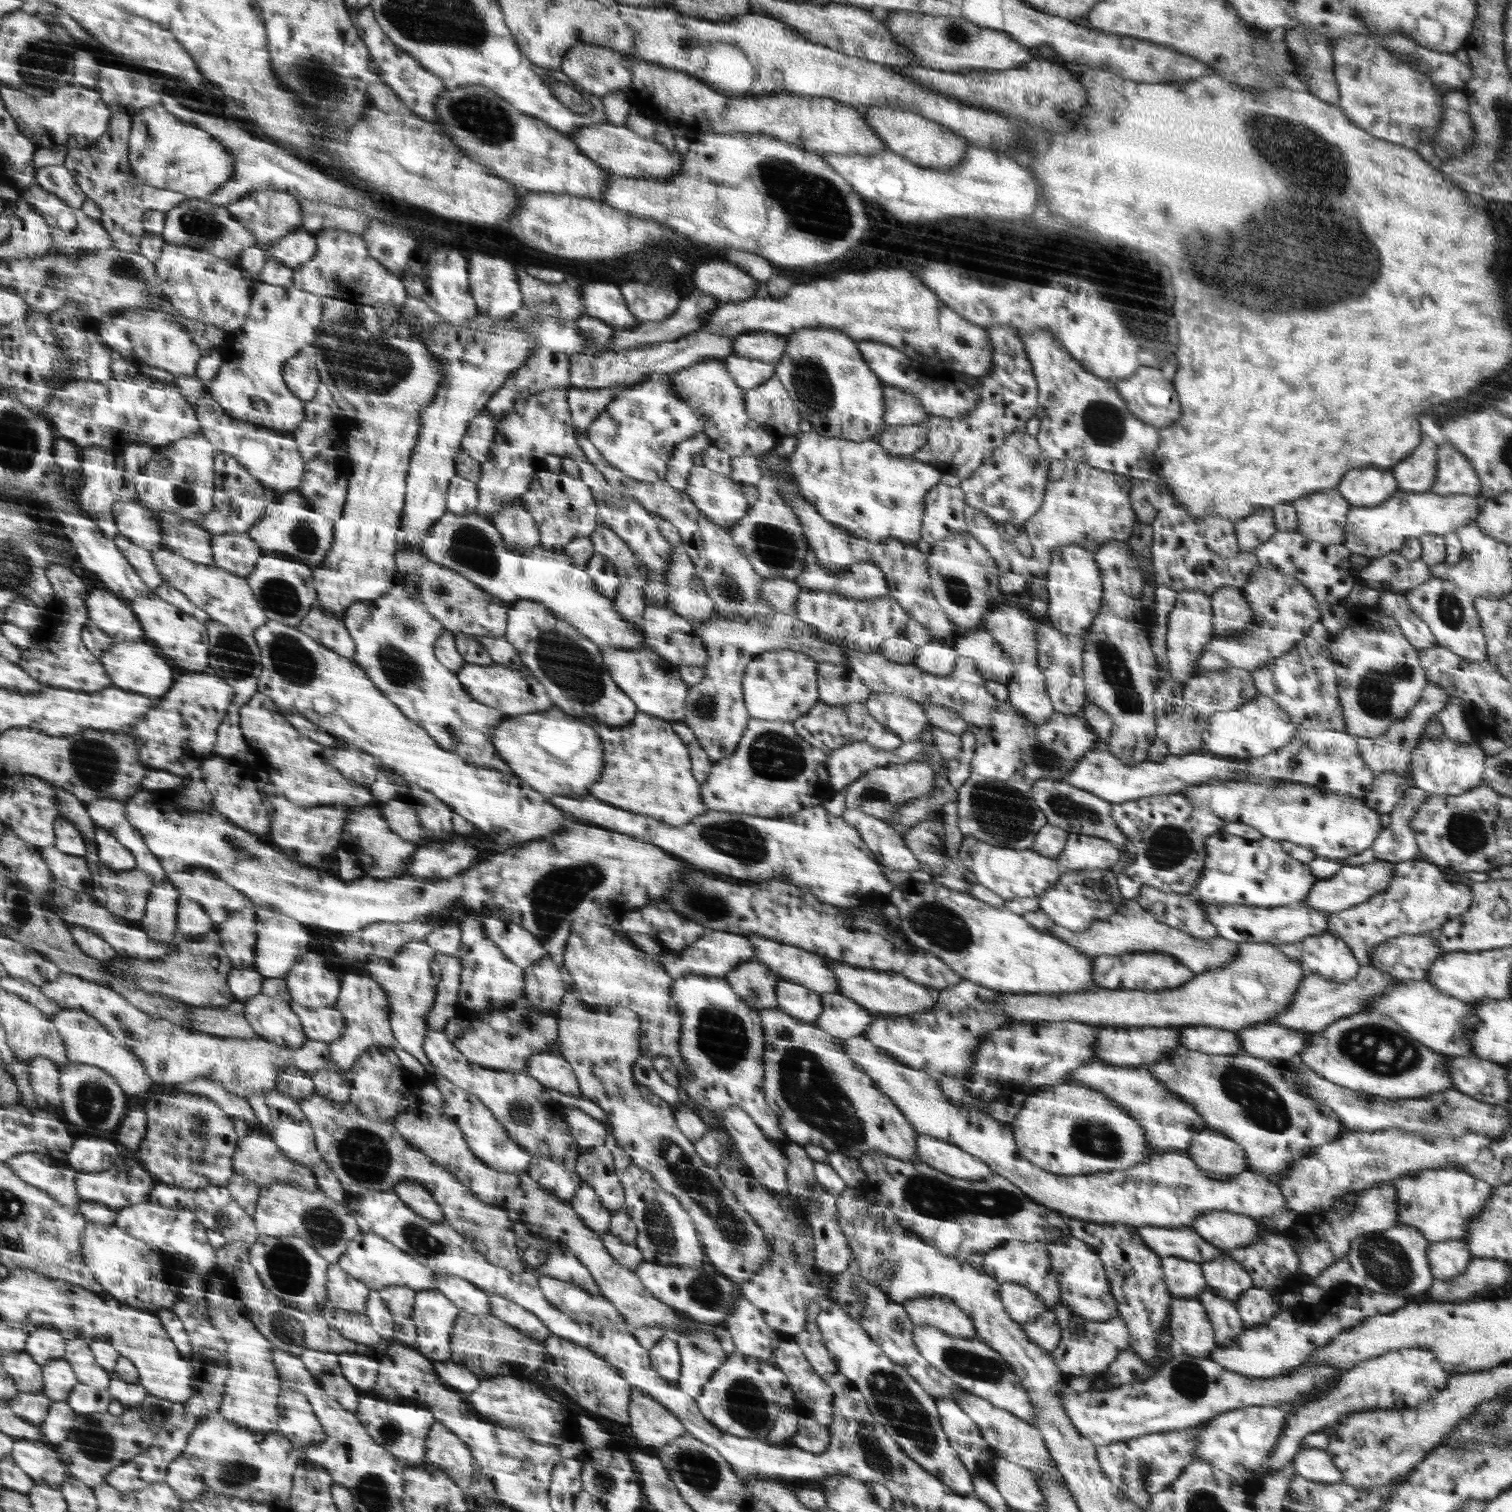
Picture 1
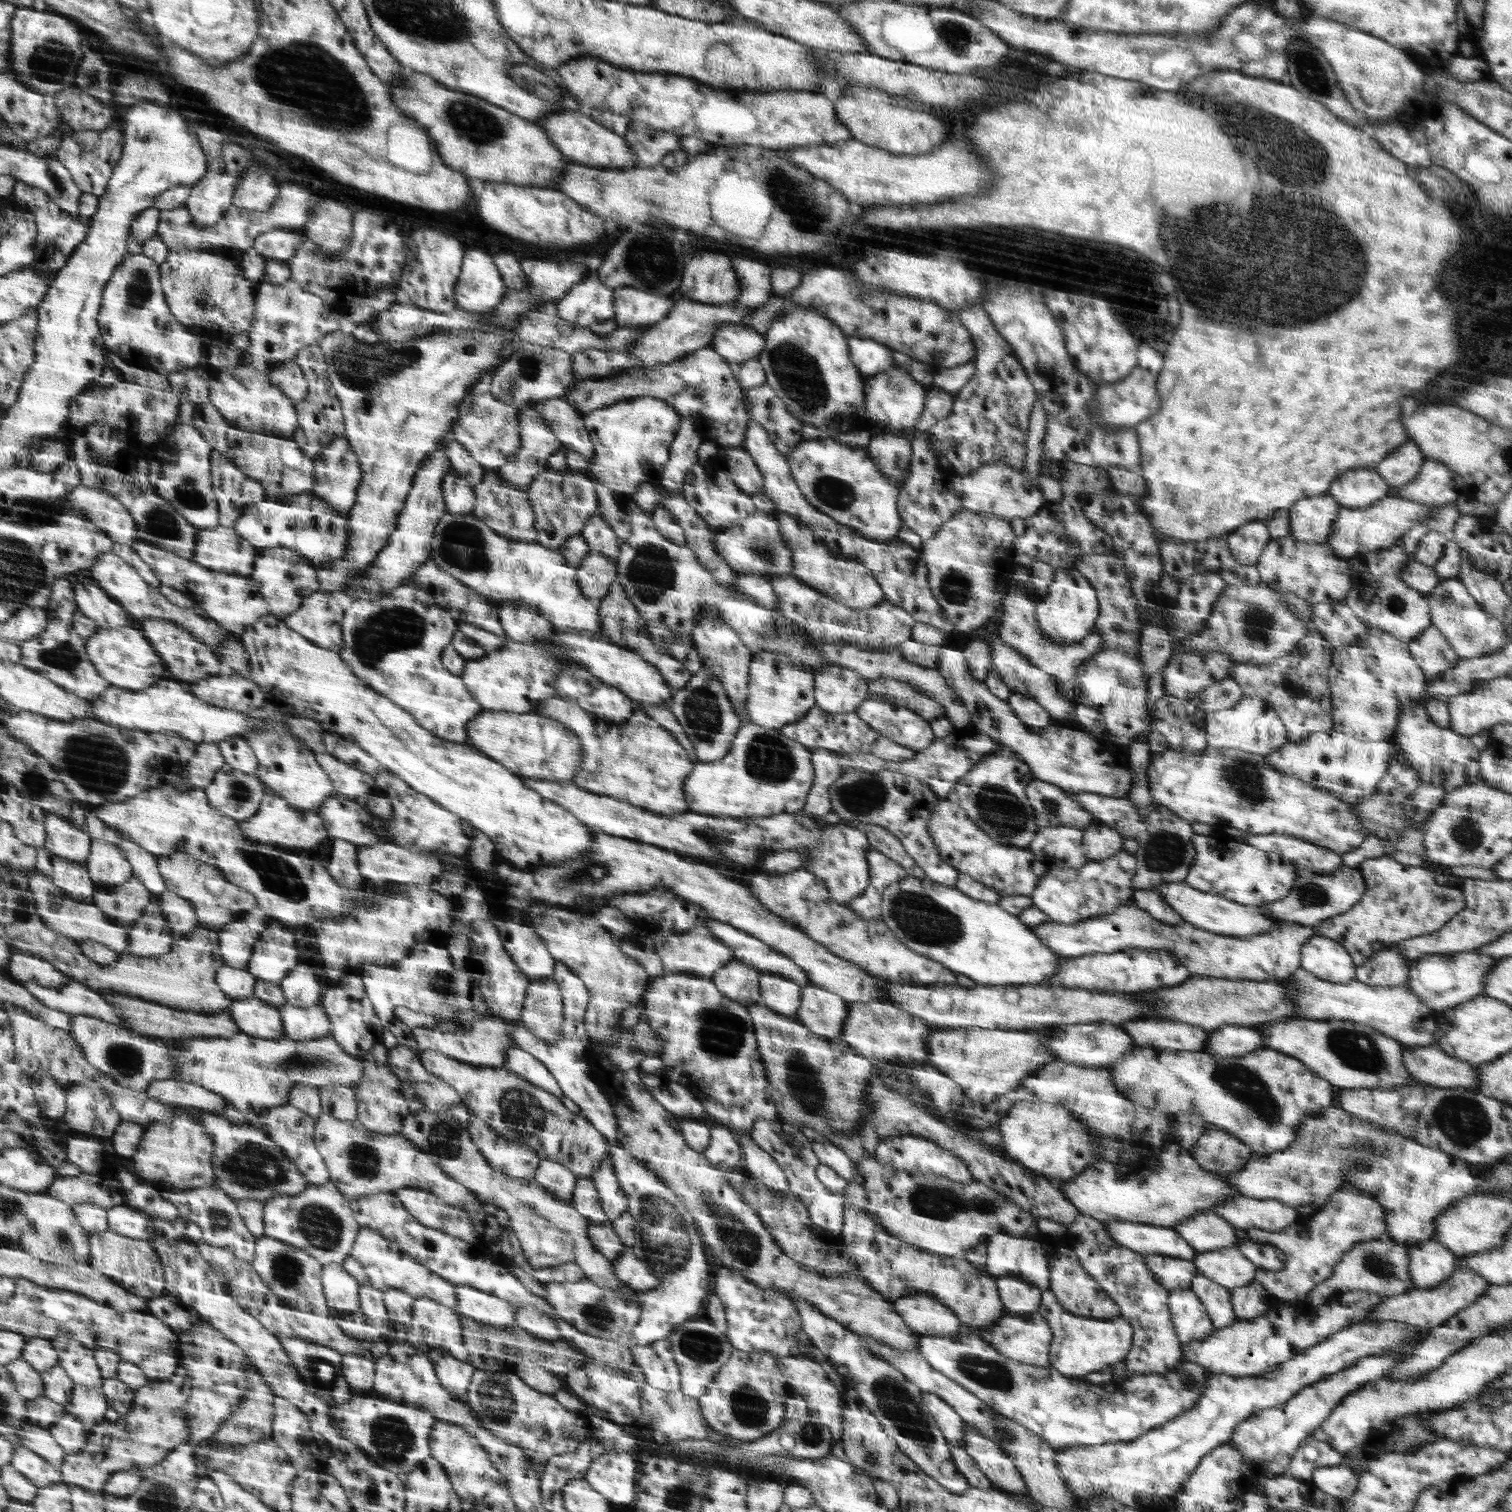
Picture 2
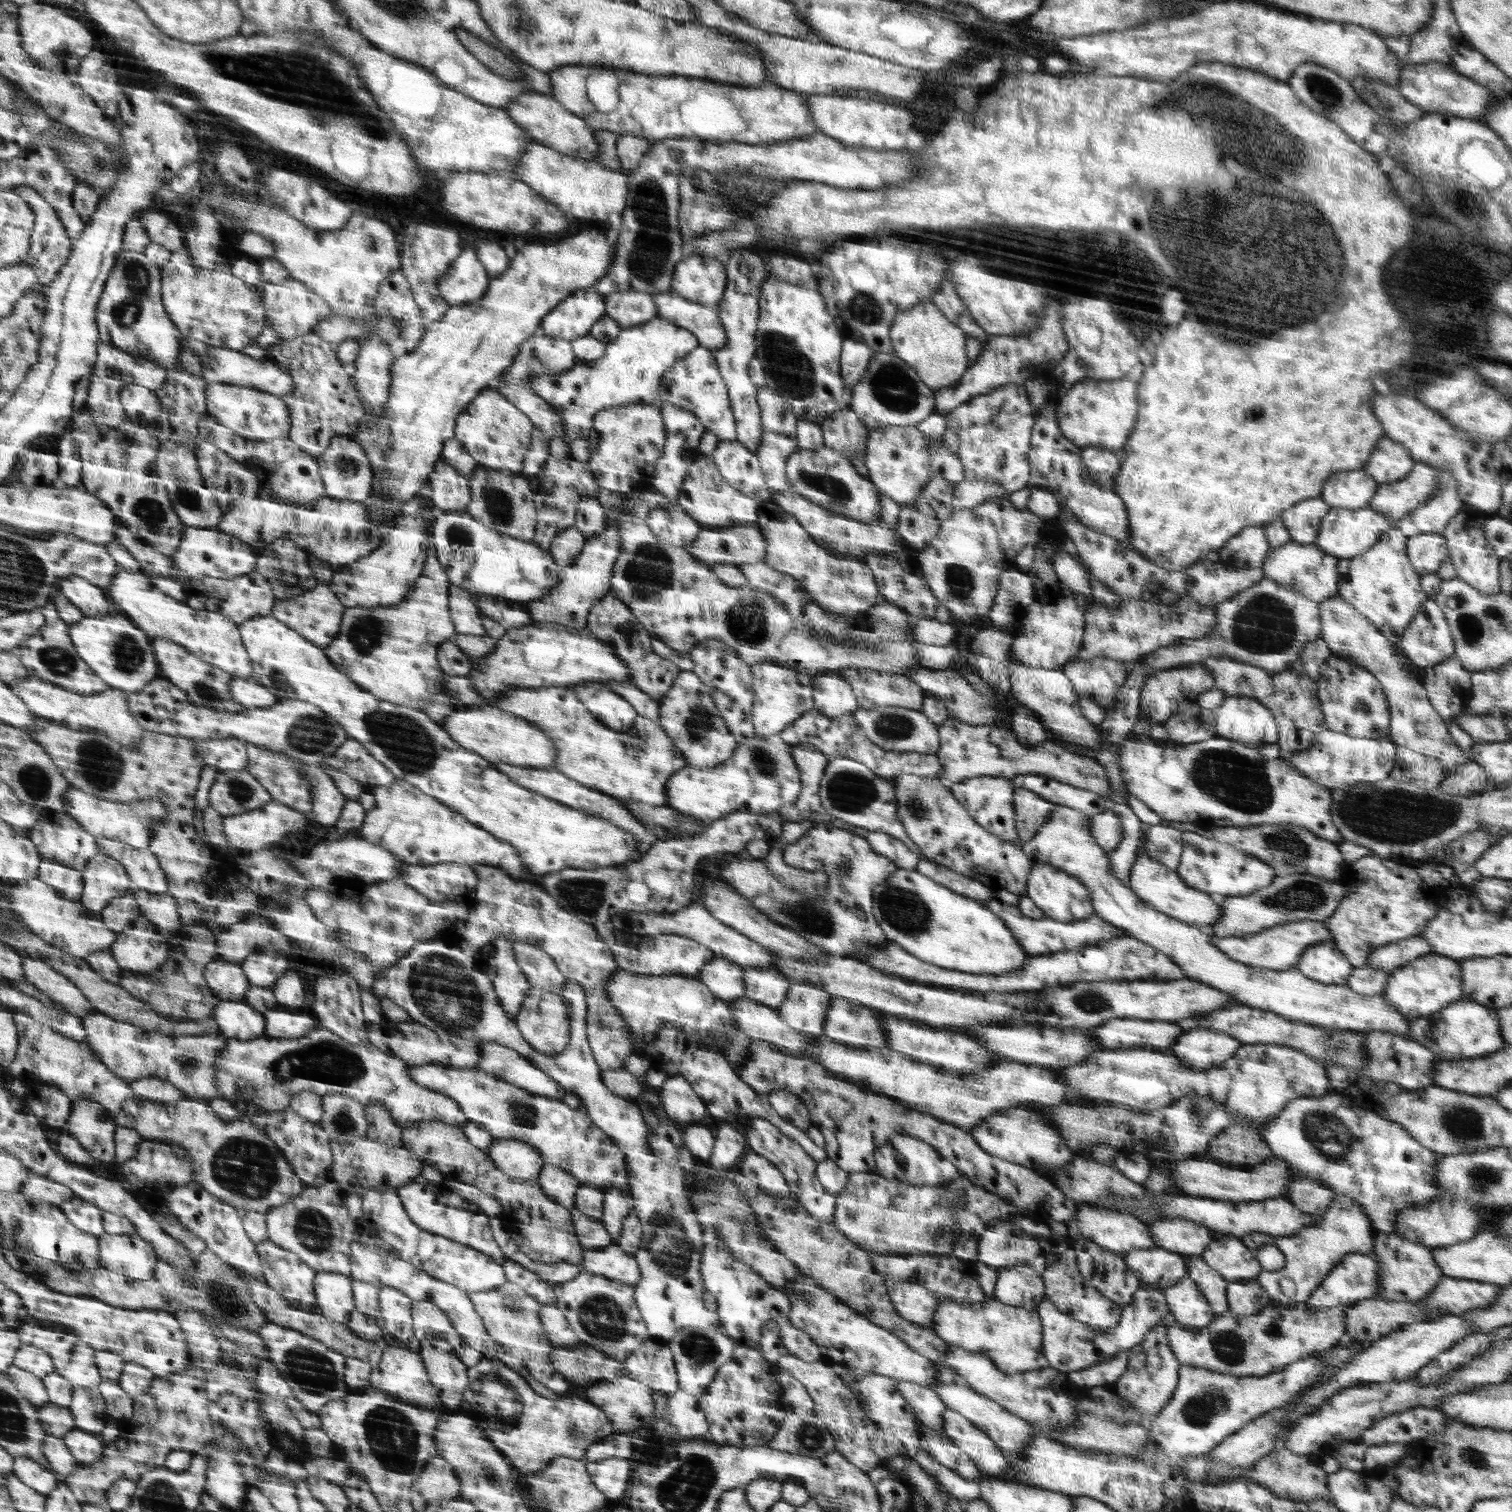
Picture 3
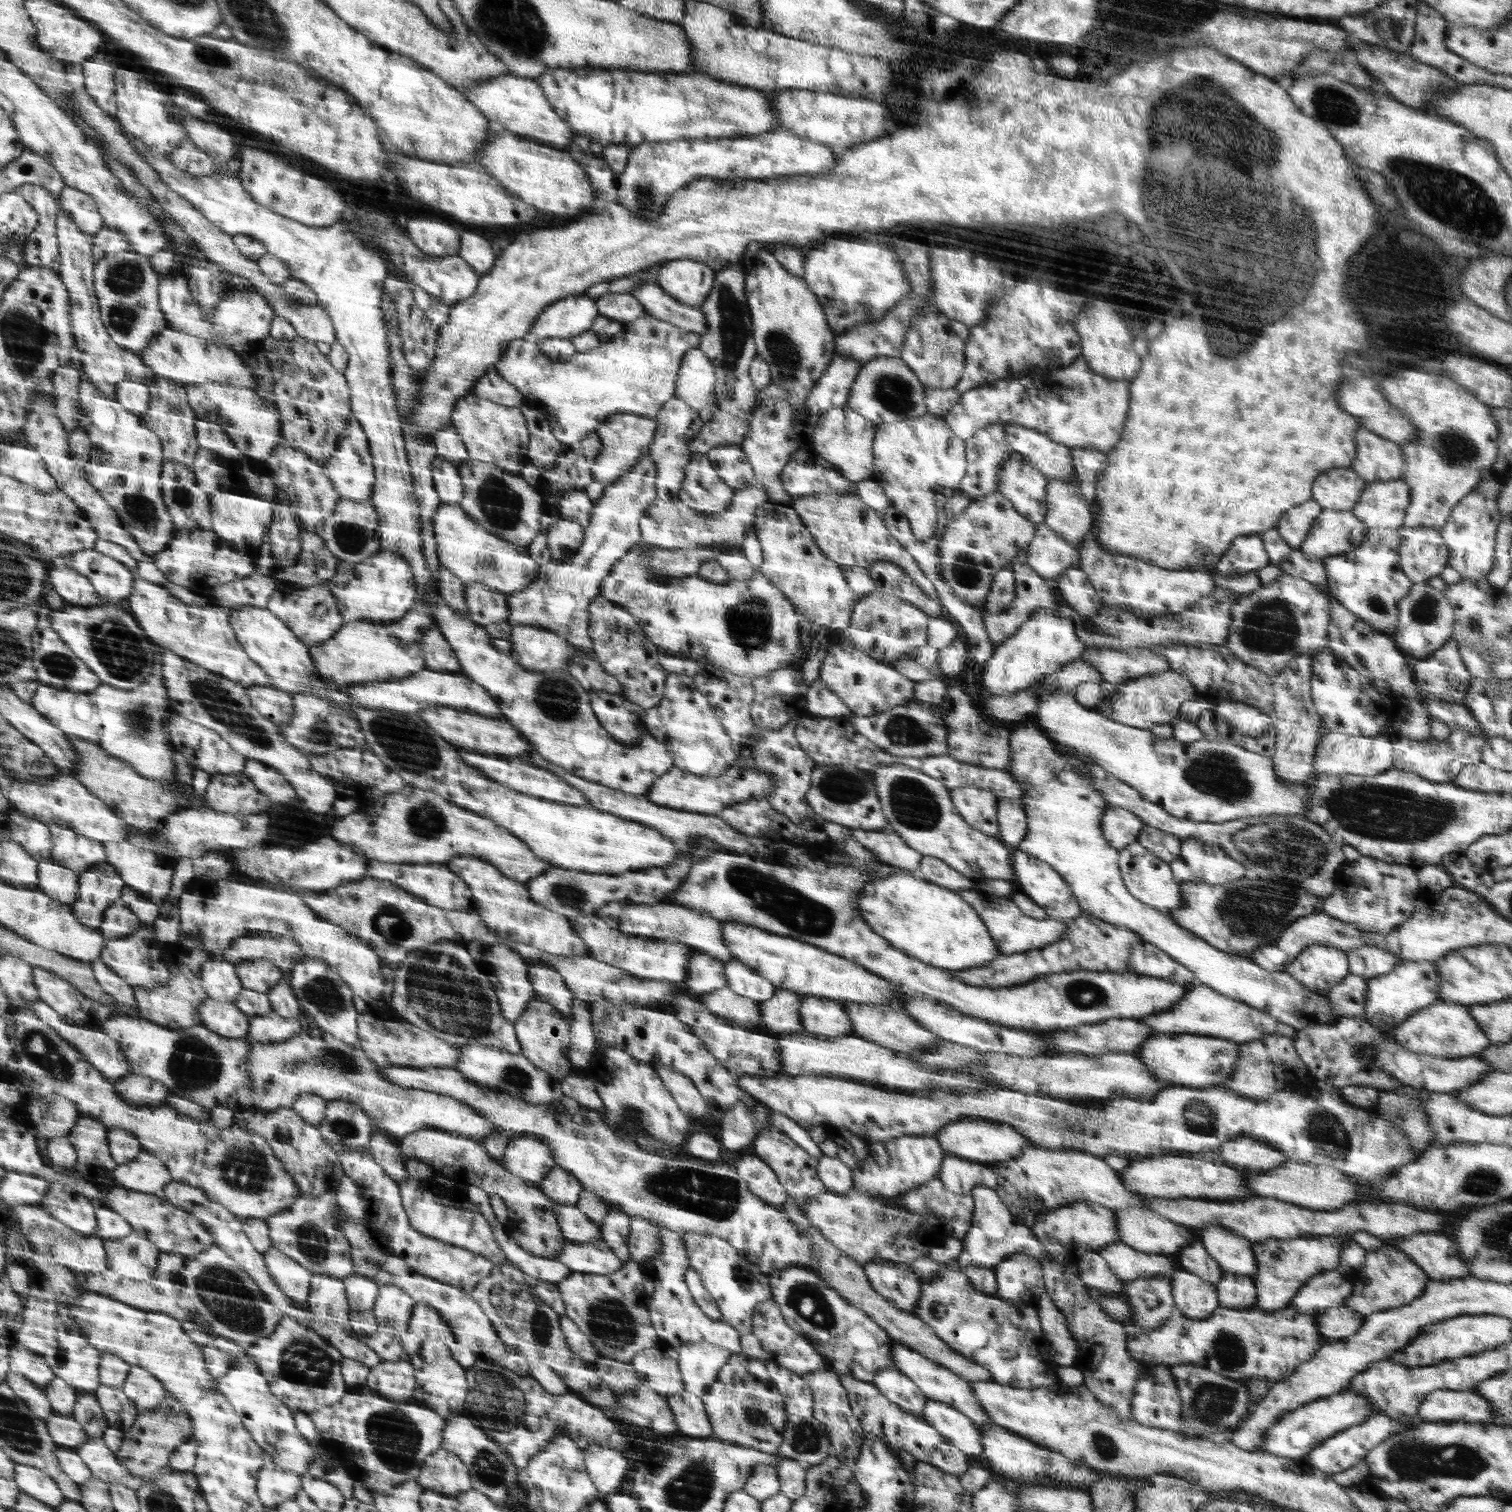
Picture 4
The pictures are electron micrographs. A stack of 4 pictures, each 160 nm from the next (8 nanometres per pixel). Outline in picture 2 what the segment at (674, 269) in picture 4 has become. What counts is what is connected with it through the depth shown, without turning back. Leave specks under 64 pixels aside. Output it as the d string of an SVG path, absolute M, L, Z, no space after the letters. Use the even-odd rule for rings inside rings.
M706 254L686 262L681 286L684 298L712 305L732 302L741 292L732 260L722 254Z

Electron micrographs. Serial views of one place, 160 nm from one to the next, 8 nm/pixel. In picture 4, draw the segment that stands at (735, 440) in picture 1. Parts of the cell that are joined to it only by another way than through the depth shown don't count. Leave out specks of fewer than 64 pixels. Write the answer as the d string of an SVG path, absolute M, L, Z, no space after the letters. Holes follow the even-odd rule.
M698 347L689 350L682 359L681 367L676 379L674 397L682 399L693 409L711 408L712 414L720 411L715 400L715 372L710 359Z

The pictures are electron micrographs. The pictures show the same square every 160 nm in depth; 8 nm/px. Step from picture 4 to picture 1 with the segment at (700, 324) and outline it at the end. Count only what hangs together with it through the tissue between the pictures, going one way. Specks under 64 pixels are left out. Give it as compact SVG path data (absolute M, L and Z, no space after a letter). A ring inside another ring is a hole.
M748 333L737 336L733 355L752 360L761 360L775 365L784 352L788 336L777 333Z

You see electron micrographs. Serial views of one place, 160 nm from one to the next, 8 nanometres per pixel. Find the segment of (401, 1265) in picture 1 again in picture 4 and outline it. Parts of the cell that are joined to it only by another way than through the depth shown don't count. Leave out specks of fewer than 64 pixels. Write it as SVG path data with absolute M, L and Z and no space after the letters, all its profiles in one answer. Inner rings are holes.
M394 1254L388 1257L384 1262L374 1262L373 1267L375 1274L371 1276L374 1282L381 1287L382 1285L393 1285L403 1289L406 1294L412 1296L416 1303L424 1303L435 1308L442 1316L446 1316L444 1320L448 1323L451 1333L456 1340L464 1346L468 1346L472 1352L478 1352L478 1356L488 1358L492 1362L498 1362L510 1370L514 1370L516 1374L528 1374L528 1364L524 1358L520 1358L518 1354L512 1354L506 1350L506 1346L500 1342L500 1338L494 1334L495 1328L490 1324L488 1316L482 1312L482 1308L478 1306L476 1300L472 1300L468 1293L465 1293L458 1287L450 1286L450 1283L430 1278L430 1275L423 1275L416 1271L403 1259Z

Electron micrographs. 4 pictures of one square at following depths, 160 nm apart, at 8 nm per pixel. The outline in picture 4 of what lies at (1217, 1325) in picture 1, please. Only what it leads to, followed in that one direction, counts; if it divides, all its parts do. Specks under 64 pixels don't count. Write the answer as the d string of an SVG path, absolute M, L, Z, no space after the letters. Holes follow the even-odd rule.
M1192 1241L1178 1252L1178 1265L1192 1274L1197 1274L1210 1284L1217 1285L1224 1276L1224 1270L1208 1254L1201 1241Z

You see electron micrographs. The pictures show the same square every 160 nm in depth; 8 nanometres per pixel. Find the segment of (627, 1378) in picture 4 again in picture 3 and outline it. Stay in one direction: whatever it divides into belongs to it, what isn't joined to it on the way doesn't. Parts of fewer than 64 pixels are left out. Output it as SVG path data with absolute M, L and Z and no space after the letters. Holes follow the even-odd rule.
M582 1345L572 1348L558 1348L551 1352L550 1364L564 1374L566 1380L576 1384L592 1384L594 1380L620 1378L624 1363L604 1354L602 1351ZM582 1346L582 1348L580 1348Z

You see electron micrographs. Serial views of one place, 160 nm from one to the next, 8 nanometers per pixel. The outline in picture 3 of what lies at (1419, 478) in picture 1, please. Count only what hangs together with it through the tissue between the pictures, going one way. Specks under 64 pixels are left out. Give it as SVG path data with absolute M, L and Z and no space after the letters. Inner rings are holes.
M1384 437L1377 442L1362 470L1380 484L1391 483L1406 478L1415 463L1405 446Z

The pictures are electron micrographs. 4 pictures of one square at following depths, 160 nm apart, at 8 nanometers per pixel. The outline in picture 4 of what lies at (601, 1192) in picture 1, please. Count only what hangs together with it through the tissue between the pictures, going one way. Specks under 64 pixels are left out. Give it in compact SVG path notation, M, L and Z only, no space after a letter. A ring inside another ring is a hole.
M609 1207L608 1214L601 1226L600 1238L612 1249L614 1256L622 1262L630 1260L630 1251L627 1245L630 1234L630 1216L621 1208Z

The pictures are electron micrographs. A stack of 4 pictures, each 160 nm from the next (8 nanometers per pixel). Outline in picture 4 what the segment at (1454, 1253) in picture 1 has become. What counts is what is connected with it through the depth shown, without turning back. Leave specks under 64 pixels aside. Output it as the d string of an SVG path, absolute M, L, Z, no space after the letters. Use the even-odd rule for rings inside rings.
M1385 1239L1385 1244L1378 1250L1367 1252L1365 1262L1359 1269L1360 1274L1366 1280L1354 1282L1353 1290L1362 1292L1364 1296L1362 1294L1352 1294L1345 1298L1343 1306L1361 1312L1366 1317L1377 1311L1398 1308L1416 1300L1424 1293L1428 1279L1430 1279L1421 1267L1416 1262L1412 1262L1407 1254L1395 1246L1390 1239Z

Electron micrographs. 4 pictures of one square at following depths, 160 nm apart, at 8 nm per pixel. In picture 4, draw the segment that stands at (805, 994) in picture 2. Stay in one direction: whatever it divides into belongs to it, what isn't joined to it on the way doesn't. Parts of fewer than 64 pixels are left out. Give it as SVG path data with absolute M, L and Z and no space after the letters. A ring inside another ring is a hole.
M780 988L768 1000L758 1003L763 1012L765 1032L778 1036L804 1029L800 1015L802 997L794 990Z

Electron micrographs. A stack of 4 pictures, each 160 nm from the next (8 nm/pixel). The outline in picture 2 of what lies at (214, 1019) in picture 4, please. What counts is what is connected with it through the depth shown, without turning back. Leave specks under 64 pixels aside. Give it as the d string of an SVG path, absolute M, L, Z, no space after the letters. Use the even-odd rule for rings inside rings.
M253 996L248 999L238 999L228 1010L233 1014L243 1034L266 1040L287 1037L287 1028L281 1010L264 1003L261 999Z

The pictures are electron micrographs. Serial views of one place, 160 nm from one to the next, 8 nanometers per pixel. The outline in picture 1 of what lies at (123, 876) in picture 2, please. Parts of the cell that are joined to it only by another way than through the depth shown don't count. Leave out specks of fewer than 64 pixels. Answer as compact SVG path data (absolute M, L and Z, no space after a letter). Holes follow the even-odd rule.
M99 829L97 843L102 862L112 870L134 870L137 868L137 855L130 847L122 844L112 831Z

